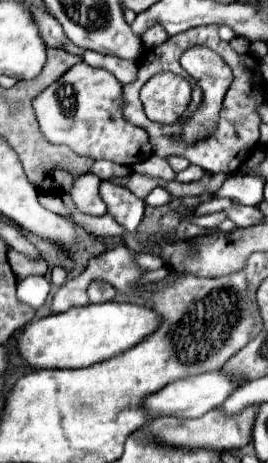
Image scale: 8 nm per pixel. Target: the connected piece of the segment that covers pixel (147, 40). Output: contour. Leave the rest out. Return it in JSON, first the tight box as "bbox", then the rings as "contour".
{"bbox":[142,24,169,48],"contour":[[[159,24],[151,26],[151,28],[142,35],[142,41],[146,48],[155,48],[155,46],[163,44],[167,38],[169,38],[169,34],[167,34],[165,28],[159,26]]]}

